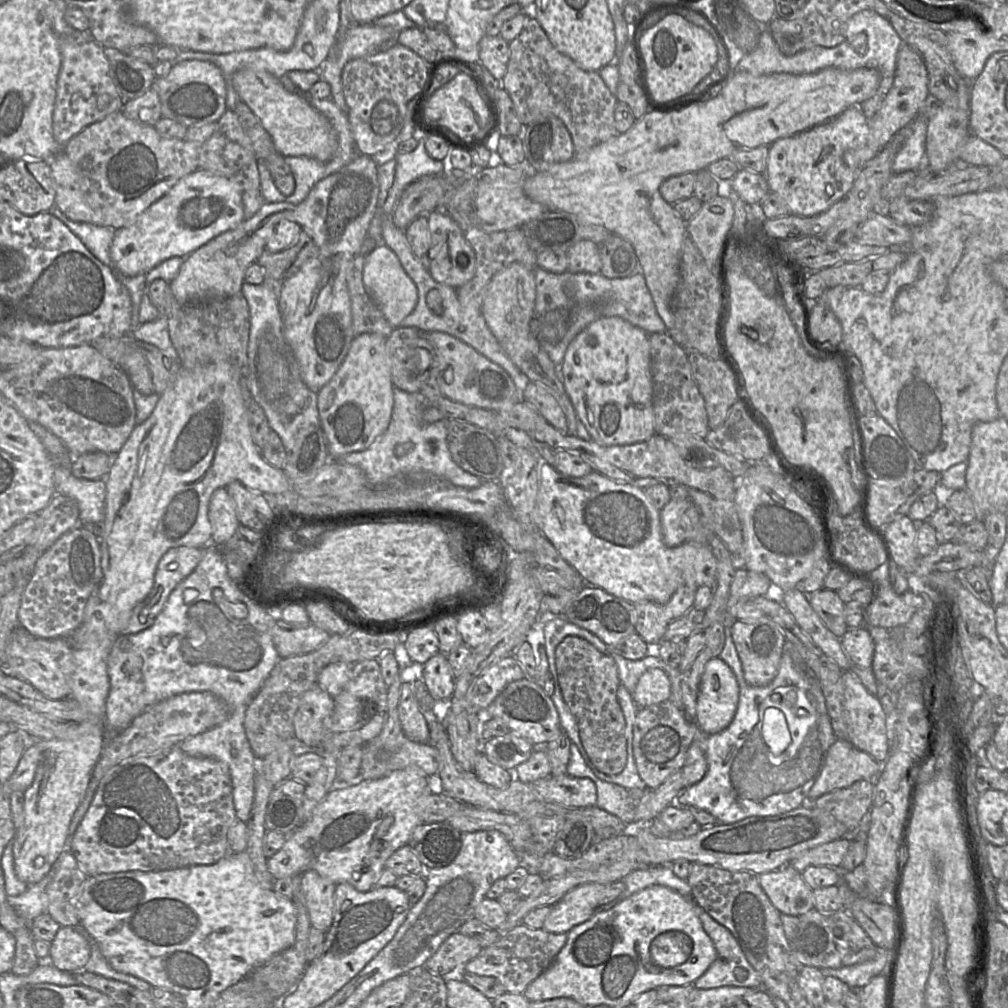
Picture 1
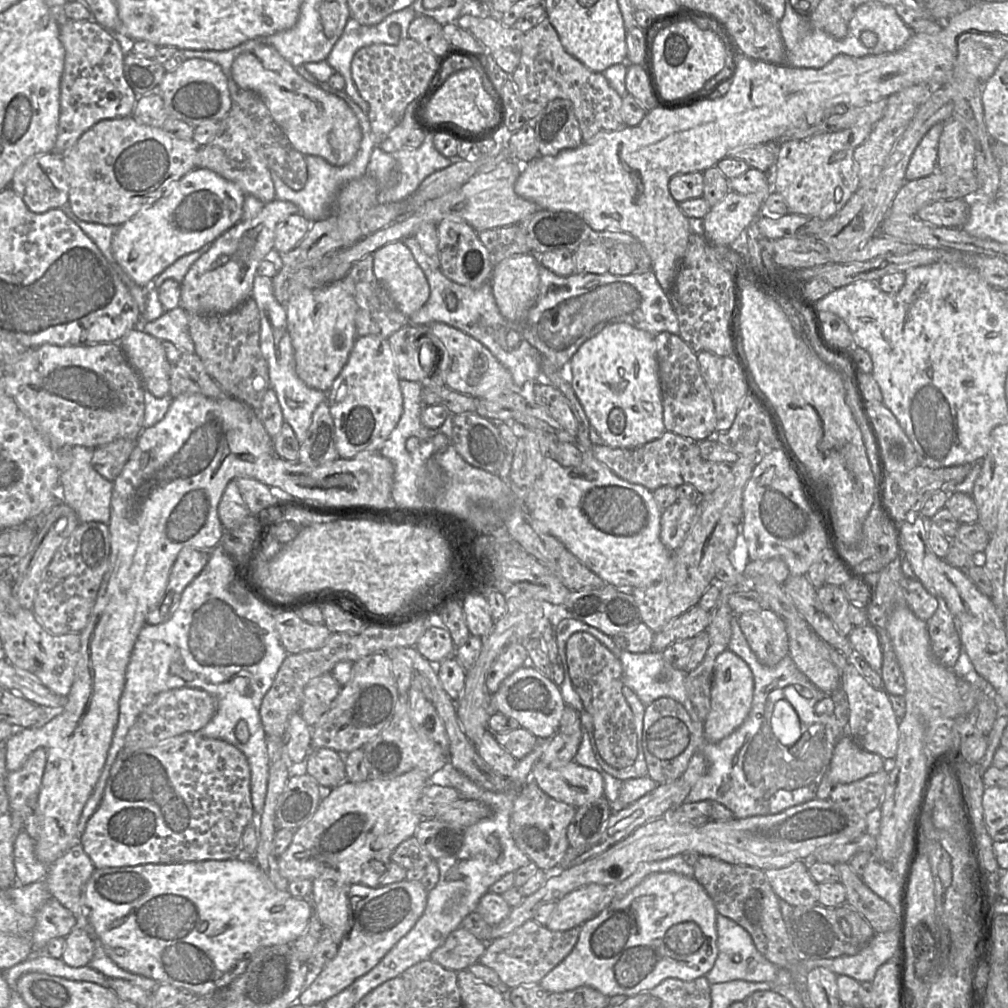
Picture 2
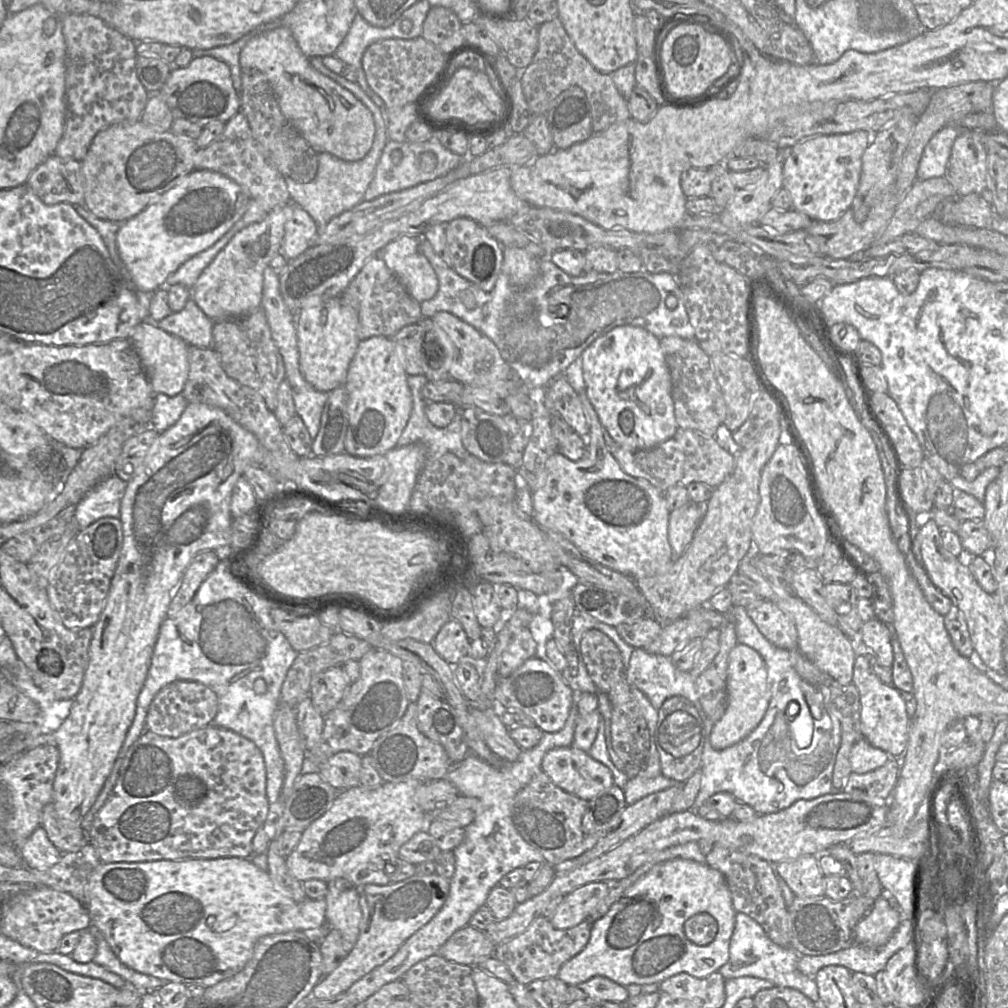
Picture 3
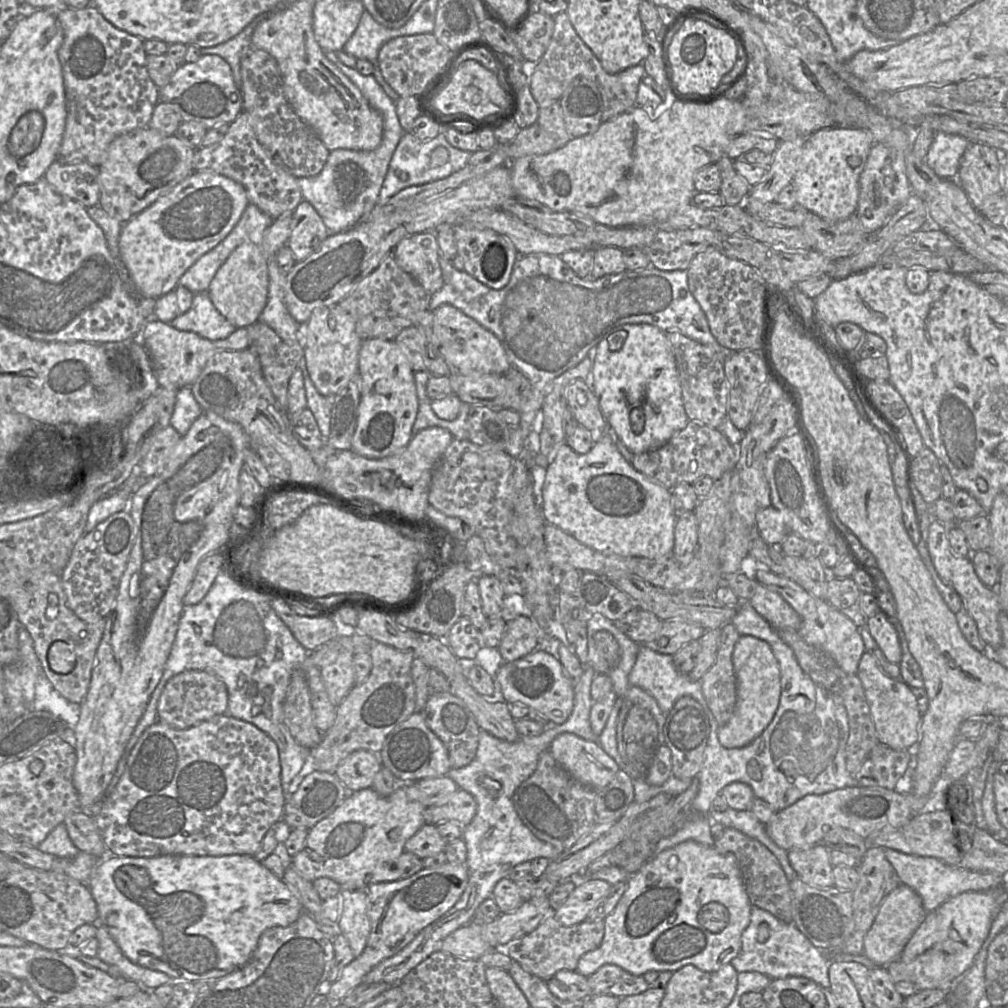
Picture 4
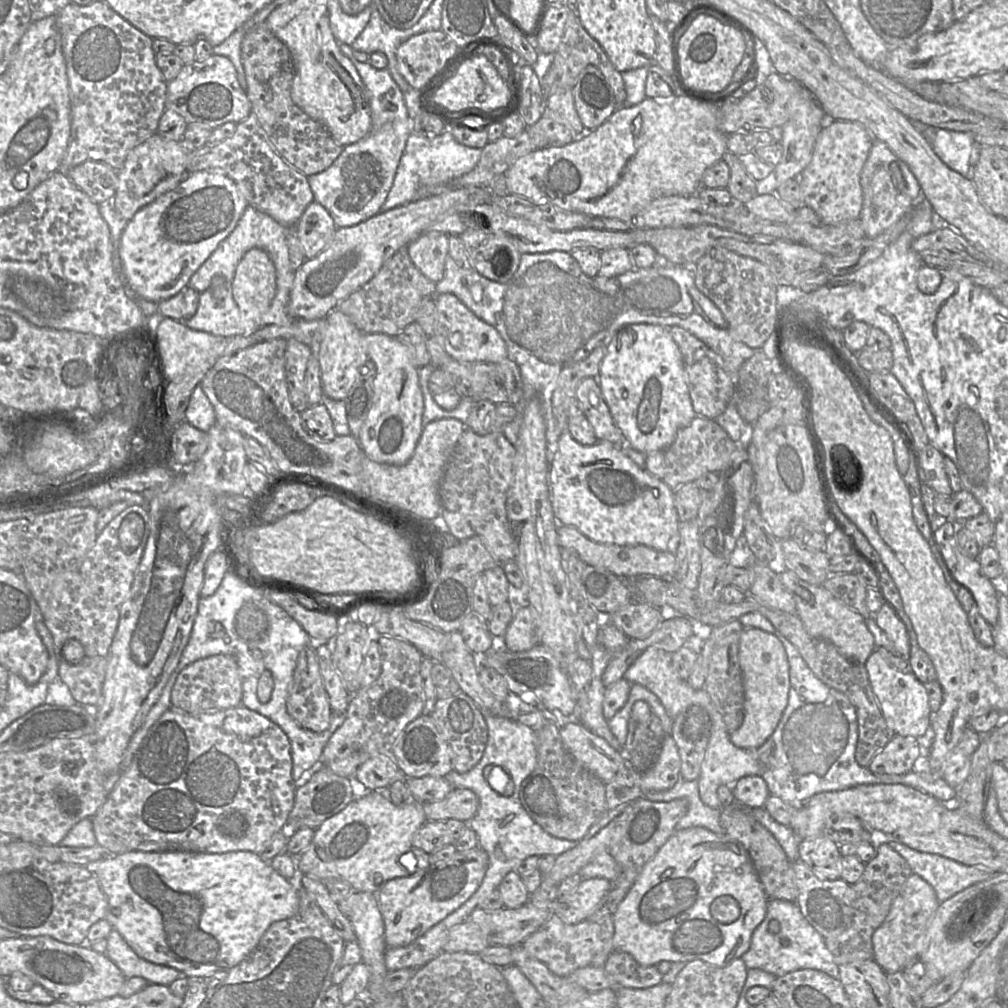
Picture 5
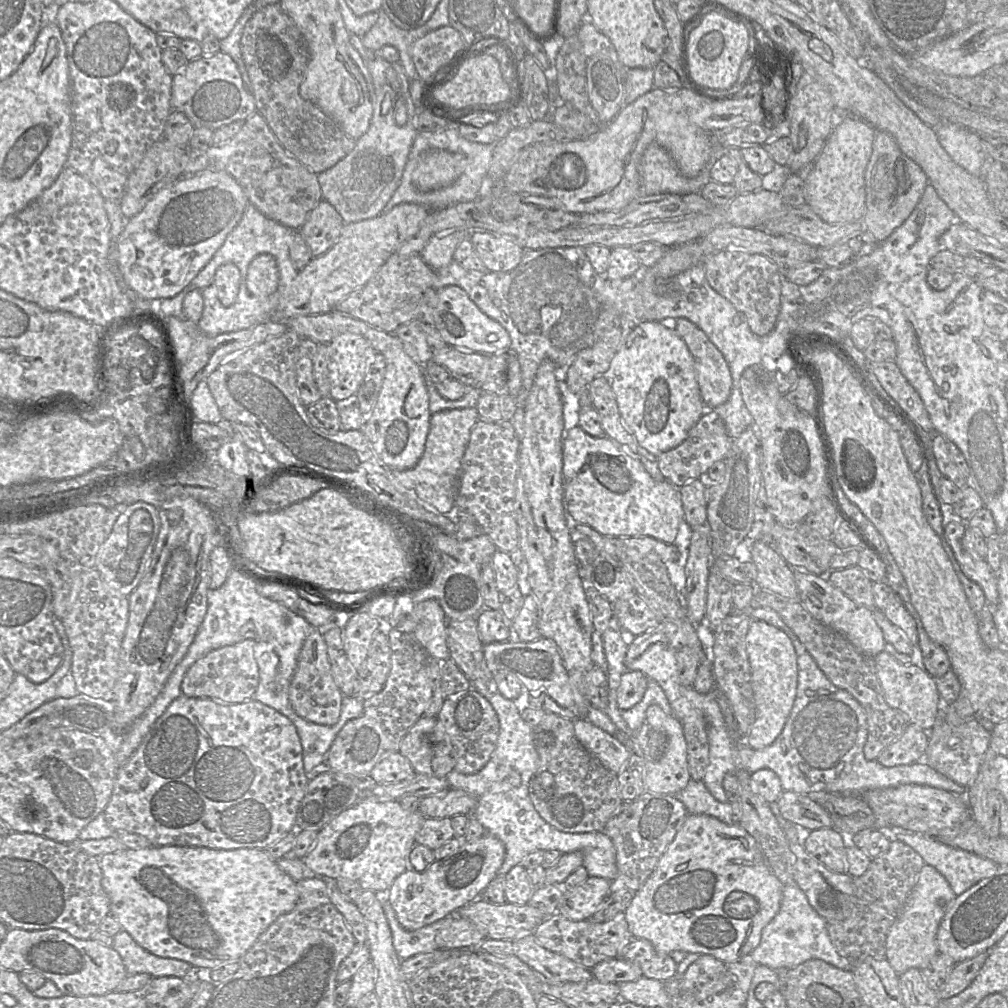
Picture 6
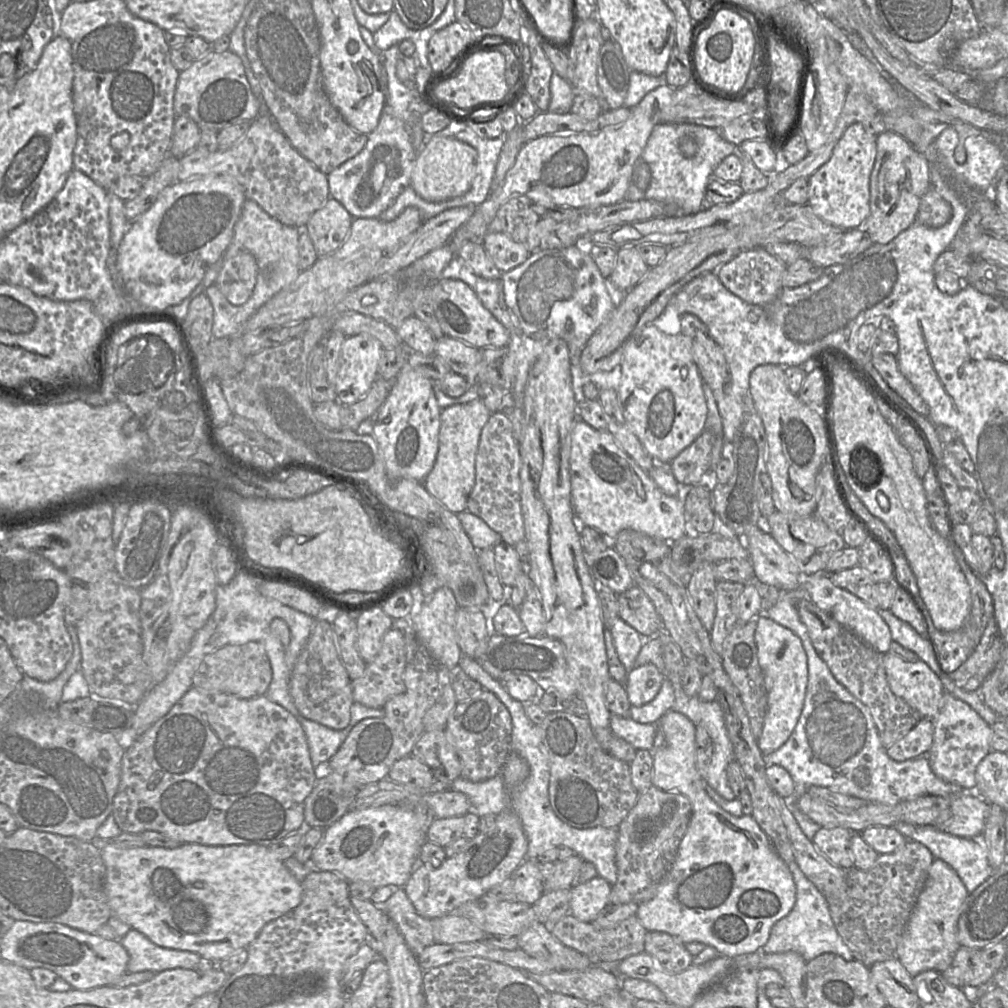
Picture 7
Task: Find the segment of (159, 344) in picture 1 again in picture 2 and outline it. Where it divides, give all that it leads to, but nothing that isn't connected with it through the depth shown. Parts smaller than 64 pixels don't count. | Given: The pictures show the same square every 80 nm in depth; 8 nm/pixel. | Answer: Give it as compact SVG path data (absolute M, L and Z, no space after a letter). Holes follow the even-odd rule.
M176 307L172 310L165 310L156 320L138 324L135 328L140 328L143 332L162 341L169 362L177 363L182 350L189 353L195 352L189 333L189 317L185 309Z

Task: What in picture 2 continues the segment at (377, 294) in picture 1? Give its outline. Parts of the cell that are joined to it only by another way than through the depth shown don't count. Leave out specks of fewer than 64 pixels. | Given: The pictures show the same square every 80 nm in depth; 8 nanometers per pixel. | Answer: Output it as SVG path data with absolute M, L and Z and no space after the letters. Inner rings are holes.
M403 240L387 243L373 254L373 272L386 288L399 310L410 317L429 299L430 287L427 278Z

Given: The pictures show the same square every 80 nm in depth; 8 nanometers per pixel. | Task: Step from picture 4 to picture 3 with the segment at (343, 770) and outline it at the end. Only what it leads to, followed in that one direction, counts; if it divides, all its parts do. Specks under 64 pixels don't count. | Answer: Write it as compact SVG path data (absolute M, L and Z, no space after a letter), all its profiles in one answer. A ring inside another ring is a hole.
M348 751L338 752L320 766L323 780L339 791L360 785L362 756Z

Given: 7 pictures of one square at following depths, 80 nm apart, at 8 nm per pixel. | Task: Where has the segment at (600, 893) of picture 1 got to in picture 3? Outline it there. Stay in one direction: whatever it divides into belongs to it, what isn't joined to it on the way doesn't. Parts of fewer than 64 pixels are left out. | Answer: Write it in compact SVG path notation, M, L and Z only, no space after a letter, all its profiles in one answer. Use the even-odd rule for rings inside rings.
M596 881L573 890L550 919L556 929L568 929L587 920L609 890L609 883Z

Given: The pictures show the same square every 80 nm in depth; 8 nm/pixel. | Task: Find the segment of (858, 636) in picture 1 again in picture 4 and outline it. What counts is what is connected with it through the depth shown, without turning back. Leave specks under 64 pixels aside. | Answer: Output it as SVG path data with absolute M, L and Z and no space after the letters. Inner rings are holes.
M879 608L873 616L868 618L866 627L886 659L899 664L902 658L902 649L897 630L890 620L889 615Z

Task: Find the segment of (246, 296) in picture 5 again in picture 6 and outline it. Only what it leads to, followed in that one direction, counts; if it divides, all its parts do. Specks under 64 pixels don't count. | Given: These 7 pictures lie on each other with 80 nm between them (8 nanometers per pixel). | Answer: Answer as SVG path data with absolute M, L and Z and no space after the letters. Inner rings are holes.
M259 254L249 264L243 279L248 292L257 298L273 294L279 283L279 269L270 254Z

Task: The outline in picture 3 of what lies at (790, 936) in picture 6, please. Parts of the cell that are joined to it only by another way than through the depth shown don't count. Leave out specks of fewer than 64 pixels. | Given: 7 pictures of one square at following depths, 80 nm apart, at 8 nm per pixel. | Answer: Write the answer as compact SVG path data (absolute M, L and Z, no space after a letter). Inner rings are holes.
M736 914L729 955L727 966L731 966L731 971L739 971L741 974L738 975L765 979L771 981L774 986L795 988L818 1002L818 987L814 976L804 975L798 969L798 960L801 956L793 947L786 948L774 943L761 925L746 914Z

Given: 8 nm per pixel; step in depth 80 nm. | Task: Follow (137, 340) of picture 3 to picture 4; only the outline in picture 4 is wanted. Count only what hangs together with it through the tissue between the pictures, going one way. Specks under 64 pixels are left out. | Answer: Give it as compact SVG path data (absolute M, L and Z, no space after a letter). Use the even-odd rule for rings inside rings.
M145 319L145 324L135 338L146 349L152 362L159 387L178 389L190 386L201 373L209 358L220 350L237 351L248 348L250 337L246 327L237 328L229 336L209 340L191 331L182 331L160 320Z

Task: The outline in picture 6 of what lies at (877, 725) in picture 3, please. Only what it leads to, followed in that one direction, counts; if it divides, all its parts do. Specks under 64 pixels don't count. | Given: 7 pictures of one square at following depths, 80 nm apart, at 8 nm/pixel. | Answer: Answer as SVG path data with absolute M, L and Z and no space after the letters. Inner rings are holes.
M884 651L874 656L874 660L886 702L892 708L905 713L909 717L911 725L930 732L940 715L942 704L936 679L924 668L901 664L894 656Z

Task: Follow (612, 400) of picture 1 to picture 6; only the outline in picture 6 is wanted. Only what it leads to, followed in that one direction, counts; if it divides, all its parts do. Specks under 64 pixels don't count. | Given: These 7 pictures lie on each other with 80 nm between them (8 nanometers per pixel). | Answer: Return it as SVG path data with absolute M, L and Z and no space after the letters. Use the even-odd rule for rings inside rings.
M643 322L635 326L613 357L606 373L608 372L613 374L609 385L615 394L624 425L639 446L654 456L681 444L707 410L701 398L691 352L675 330L670 330L659 322Z

